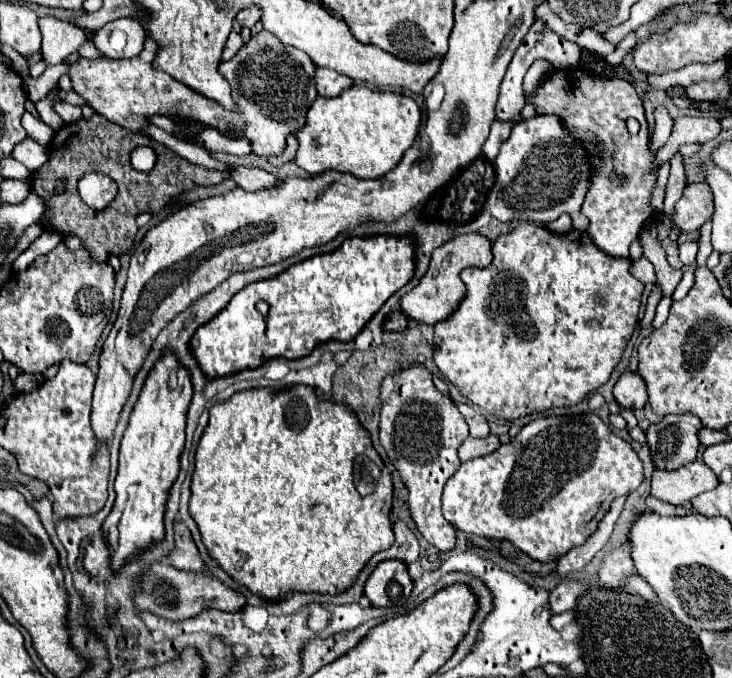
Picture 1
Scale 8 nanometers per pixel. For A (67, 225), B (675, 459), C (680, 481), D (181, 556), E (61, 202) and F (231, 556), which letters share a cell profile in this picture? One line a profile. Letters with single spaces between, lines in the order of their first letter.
A E
B
C
D
F

